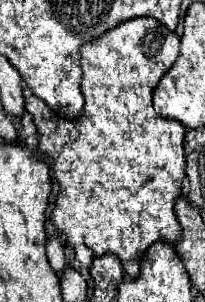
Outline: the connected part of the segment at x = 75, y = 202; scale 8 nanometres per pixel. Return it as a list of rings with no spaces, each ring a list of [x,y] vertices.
[[[133,18],[127,20],[123,24],[119,24],[117,28],[109,30],[105,36],[101,36],[99,40],[85,44],[81,48],[81,68],[83,68],[83,96],[85,96],[85,108],[81,118],[77,120],[63,120],[61,116],[53,116],[51,110],[33,94],[29,94],[25,98],[25,110],[33,116],[33,122],[37,126],[39,132],[39,150],[51,158],[51,164],[55,168],[55,178],[59,180],[59,196],[57,196],[57,204],[55,210],[51,214],[51,222],[55,226],[55,230],[59,232],[59,236],[63,236],[65,244],[75,248],[81,242],[93,250],[95,256],[101,254],[115,254],[121,260],[123,270],[129,274],[129,278],[137,278],[139,272],[139,264],[141,264],[141,256],[143,252],[155,244],[155,242],[167,242],[167,244],[175,244],[181,234],[183,228],[175,216],[175,202],[181,196],[181,188],[183,188],[183,180],[185,180],[185,152],[183,152],[183,144],[185,144],[185,128],[177,122],[177,120],[169,120],[169,118],[161,118],[157,116],[157,112],[153,110],[153,90],[157,86],[157,82],[163,78],[163,74],[173,66],[173,62],[179,56],[179,38],[177,34],[169,32],[165,26],[161,26],[157,20],[153,18]]]

